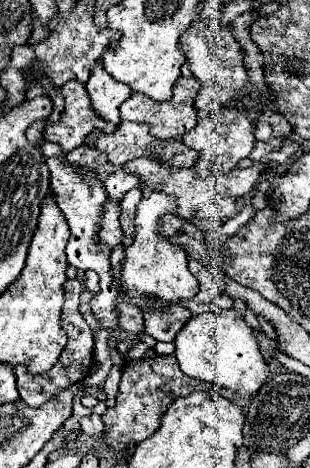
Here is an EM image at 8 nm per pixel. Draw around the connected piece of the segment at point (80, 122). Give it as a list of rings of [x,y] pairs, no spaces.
[[[70,80],[68,84],[64,84],[62,94],[66,100],[64,116],[56,124],[44,128],[44,138],[60,144],[64,152],[80,146],[94,128],[100,128],[108,134],[118,128],[116,124],[108,124],[106,120],[100,120],[100,116],[96,116],[96,110],[88,100],[86,84],[80,84],[80,80]]]

